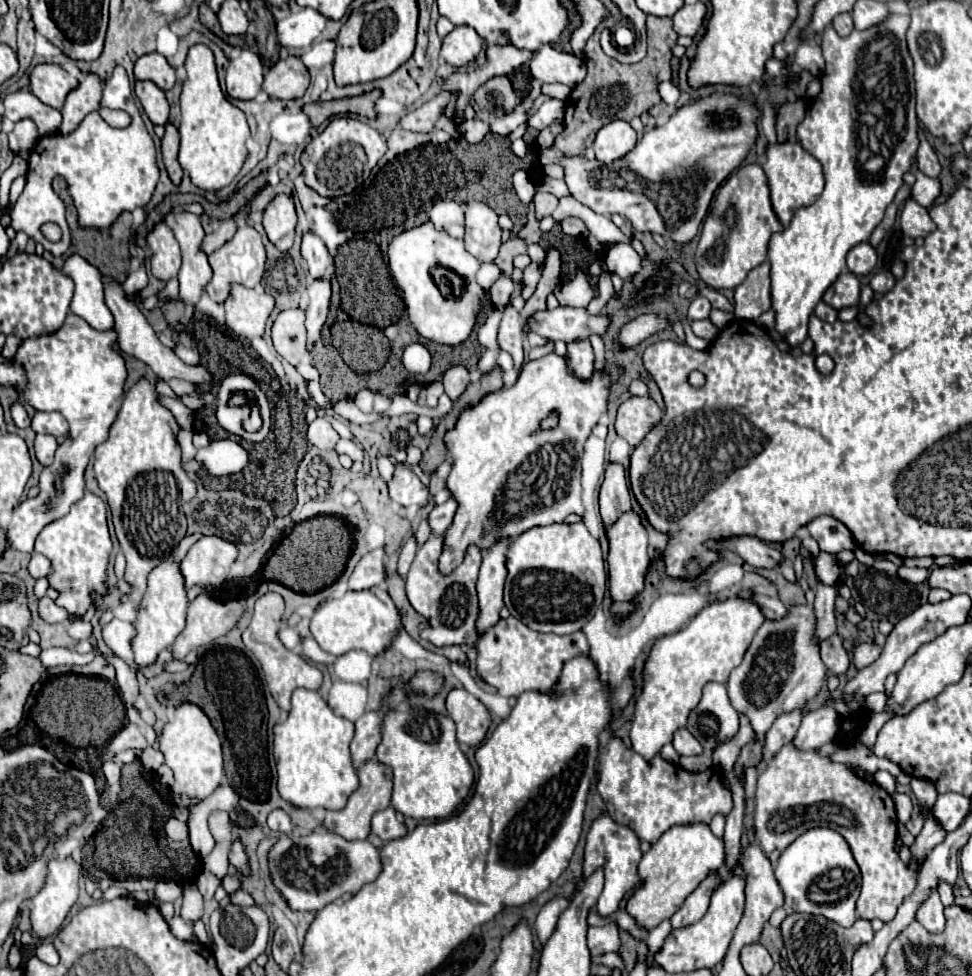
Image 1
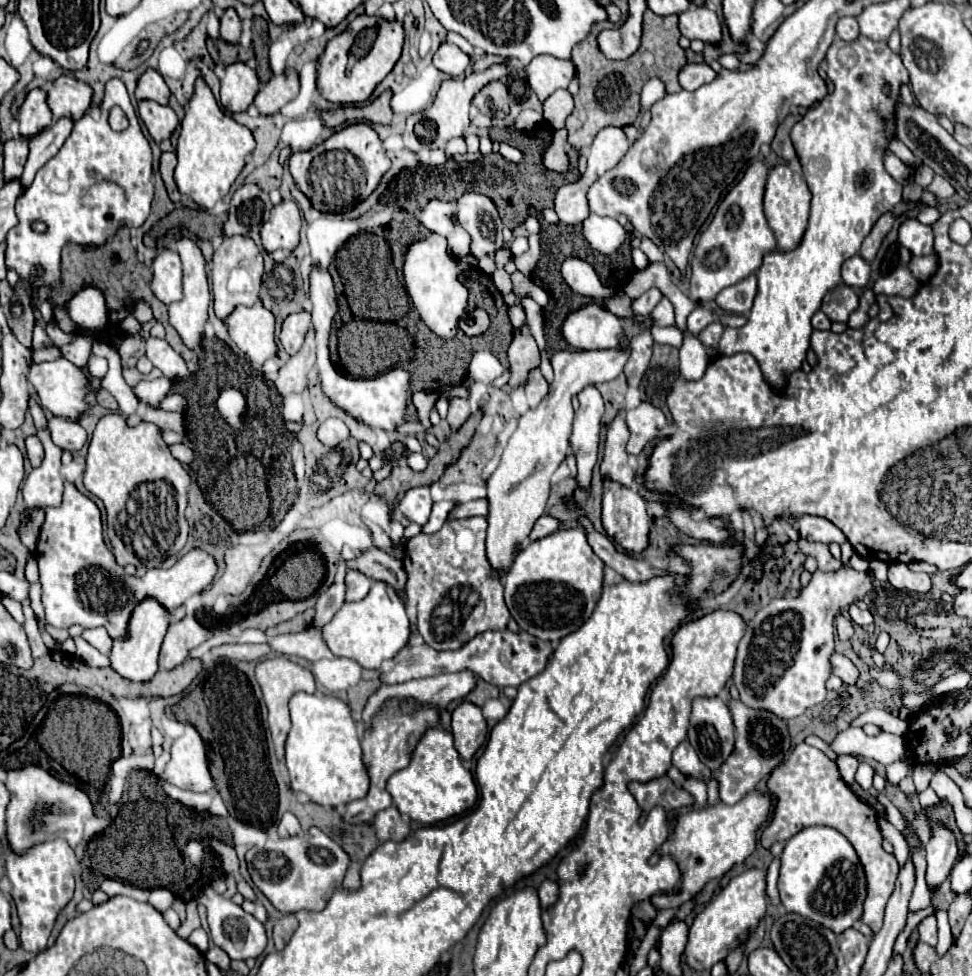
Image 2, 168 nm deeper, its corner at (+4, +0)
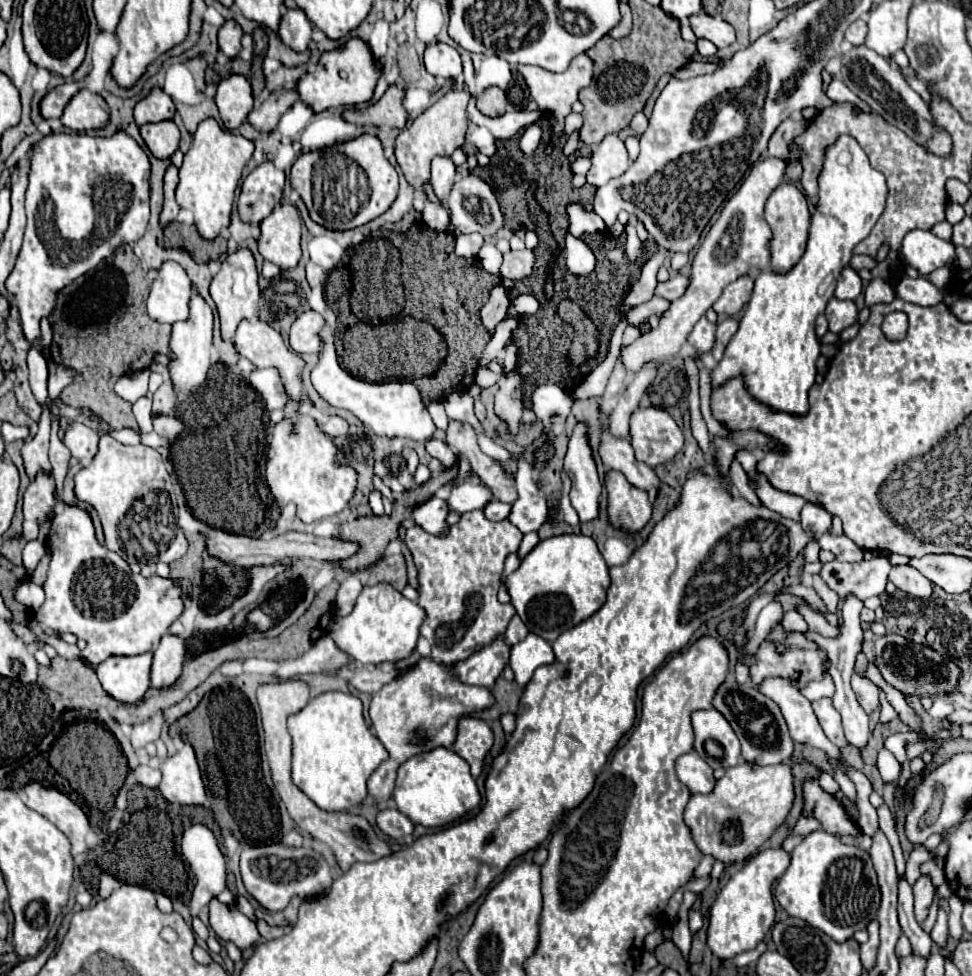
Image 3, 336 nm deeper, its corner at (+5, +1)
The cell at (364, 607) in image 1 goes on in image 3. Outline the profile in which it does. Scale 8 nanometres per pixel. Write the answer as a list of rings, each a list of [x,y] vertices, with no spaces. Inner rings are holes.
[[[377,583],[363,587],[357,605],[347,617],[333,617],[327,635],[345,651],[349,657],[363,665],[379,665],[385,661],[397,663],[415,651],[419,639],[419,627],[425,621],[425,611],[415,601],[403,597],[389,583]]]

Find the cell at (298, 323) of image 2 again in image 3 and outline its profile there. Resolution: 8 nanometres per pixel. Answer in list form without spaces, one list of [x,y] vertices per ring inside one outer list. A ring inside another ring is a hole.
[[[305,311],[297,317],[297,321],[291,327],[291,347],[297,353],[319,353],[321,351],[321,327],[323,327],[325,319],[323,315],[315,313],[315,311]]]

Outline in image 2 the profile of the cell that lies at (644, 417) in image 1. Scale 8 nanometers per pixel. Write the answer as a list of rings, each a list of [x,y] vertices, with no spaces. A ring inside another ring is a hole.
[[[642,402],[640,406],[624,412],[624,422],[630,430],[630,438],[626,442],[628,454],[640,454],[642,448],[658,436],[658,432],[668,424],[666,416],[660,408]]]

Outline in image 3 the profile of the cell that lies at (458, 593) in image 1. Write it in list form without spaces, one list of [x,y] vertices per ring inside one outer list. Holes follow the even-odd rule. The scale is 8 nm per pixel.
[[[481,509],[465,513],[457,525],[451,527],[447,537],[435,537],[421,527],[407,529],[405,543],[413,555],[415,567],[419,571],[419,605],[427,611],[427,619],[421,625],[421,635],[431,643],[431,659],[441,663],[457,663],[467,659],[471,653],[487,647],[497,635],[505,633],[509,619],[515,615],[513,605],[503,605],[497,599],[497,589],[501,585],[501,573],[509,553],[515,553],[521,545],[523,533],[509,521],[489,521]]]

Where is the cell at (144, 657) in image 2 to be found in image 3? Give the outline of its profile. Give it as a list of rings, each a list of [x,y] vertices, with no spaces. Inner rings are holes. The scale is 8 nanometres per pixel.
[[[153,653],[137,657],[113,657],[97,667],[97,677],[109,697],[119,703],[135,705],[149,689],[149,667]]]

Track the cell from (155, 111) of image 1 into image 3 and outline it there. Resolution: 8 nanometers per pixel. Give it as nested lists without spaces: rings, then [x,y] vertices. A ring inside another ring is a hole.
[[[173,121],[169,123],[149,123],[141,127],[141,137],[149,147],[151,155],[157,159],[171,159],[179,149],[179,129]]]

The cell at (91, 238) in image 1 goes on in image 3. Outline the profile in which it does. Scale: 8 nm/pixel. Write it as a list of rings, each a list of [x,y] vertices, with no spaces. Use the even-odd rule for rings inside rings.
[[[129,245],[119,247],[97,271],[75,279],[59,291],[57,307],[47,317],[53,327],[51,359],[77,373],[77,379],[63,389],[61,401],[71,407],[85,407],[95,411],[113,429],[129,427],[139,433],[139,425],[133,417],[131,403],[119,399],[113,393],[113,385],[119,377],[131,375],[131,371],[143,371],[151,365],[153,357],[169,353],[171,327],[153,323],[145,311],[151,283],[143,267]]]

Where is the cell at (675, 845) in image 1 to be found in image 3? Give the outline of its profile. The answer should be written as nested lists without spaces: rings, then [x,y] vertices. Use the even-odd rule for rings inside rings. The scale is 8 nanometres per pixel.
[[[741,761],[737,767],[725,771],[717,781],[713,793],[709,795],[691,795],[685,821],[693,831],[695,843],[705,855],[713,855],[725,865],[745,861],[783,825],[795,801],[793,787],[793,769],[789,763],[777,763],[771,767],[753,765]]]

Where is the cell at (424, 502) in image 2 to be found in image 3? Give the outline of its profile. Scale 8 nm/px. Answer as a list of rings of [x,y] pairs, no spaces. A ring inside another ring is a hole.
[[[433,497],[413,509],[413,519],[427,533],[437,535],[437,537],[445,537],[449,533],[449,523],[447,523],[449,513],[451,513],[451,509],[449,509],[447,501]]]

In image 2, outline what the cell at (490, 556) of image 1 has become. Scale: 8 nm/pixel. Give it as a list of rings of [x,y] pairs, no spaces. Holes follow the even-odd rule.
[[[650,288],[640,298],[632,302],[632,314],[642,314],[642,322],[636,318],[622,318],[624,338],[620,340],[620,348],[608,350],[590,350],[590,352],[570,352],[570,350],[556,350],[550,354],[550,362],[554,368],[554,380],[550,384],[548,396],[540,402],[540,406],[528,410],[520,416],[514,434],[510,436],[502,460],[498,468],[486,482],[486,500],[488,500],[488,530],[486,530],[486,556],[494,572],[504,576],[524,542],[530,542],[530,530],[534,522],[544,514],[546,500],[550,496],[550,476],[556,472],[560,462],[566,458],[574,422],[572,410],[572,396],[576,396],[586,384],[590,382],[606,382],[616,378],[626,360],[628,360],[628,342],[642,332],[652,330],[652,310],[660,302],[662,292],[658,288]]]

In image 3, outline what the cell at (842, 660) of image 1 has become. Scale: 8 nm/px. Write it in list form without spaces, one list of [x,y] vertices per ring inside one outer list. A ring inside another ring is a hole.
[[[853,675],[853,691],[857,695],[857,701],[859,705],[863,707],[865,713],[873,713],[877,707],[879,707],[879,689],[873,681],[865,679],[865,677],[859,677],[859,675]]]

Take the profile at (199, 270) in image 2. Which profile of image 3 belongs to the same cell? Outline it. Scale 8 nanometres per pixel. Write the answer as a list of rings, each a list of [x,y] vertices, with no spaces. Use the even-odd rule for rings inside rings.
[[[193,293],[193,299],[191,299],[189,307],[191,307],[189,319],[185,323],[175,323],[173,325],[173,333],[171,333],[171,341],[169,341],[171,357],[169,357],[167,373],[169,373],[169,379],[173,383],[173,393],[177,397],[195,393],[201,387],[201,383],[205,381],[209,365],[211,365],[209,363],[211,341],[213,341],[213,313],[211,313],[211,307],[197,293]]]

